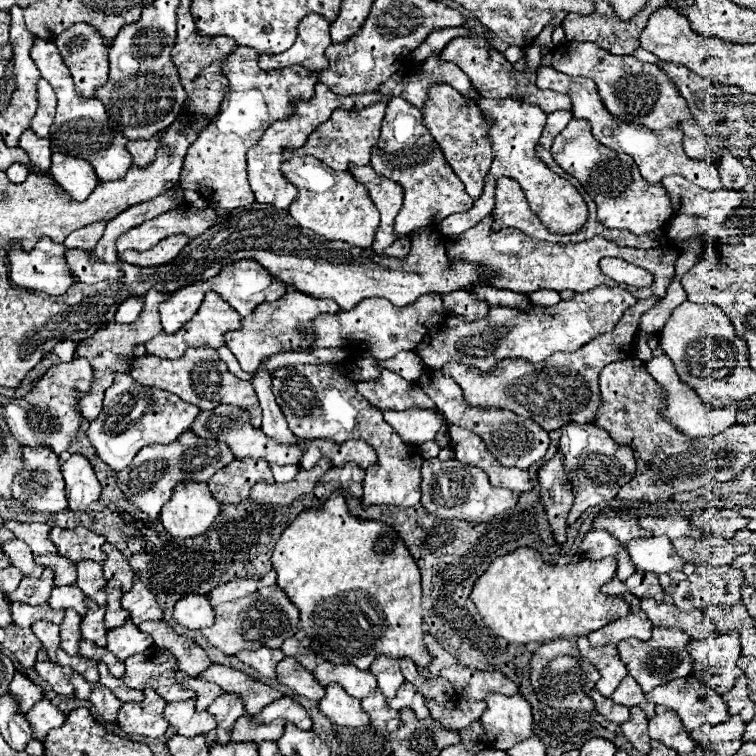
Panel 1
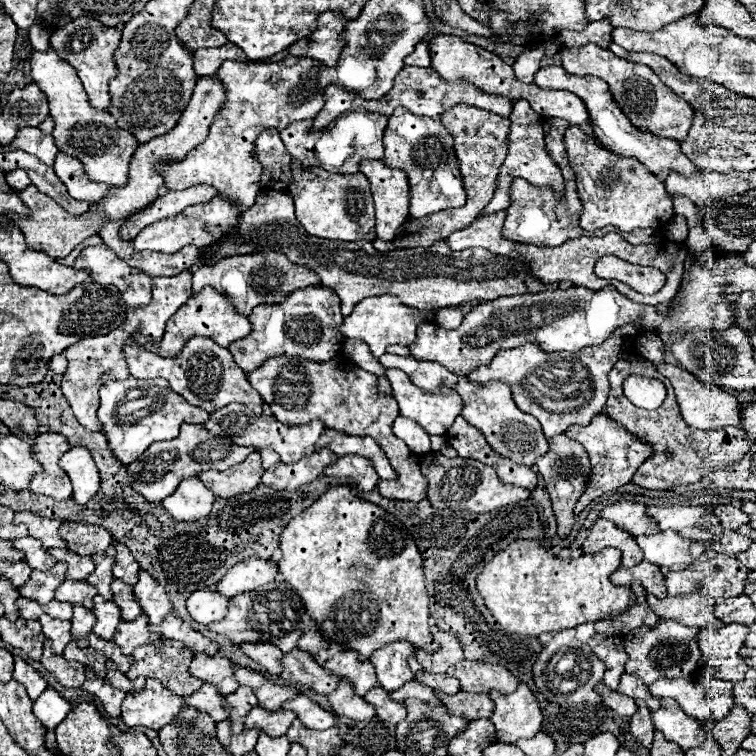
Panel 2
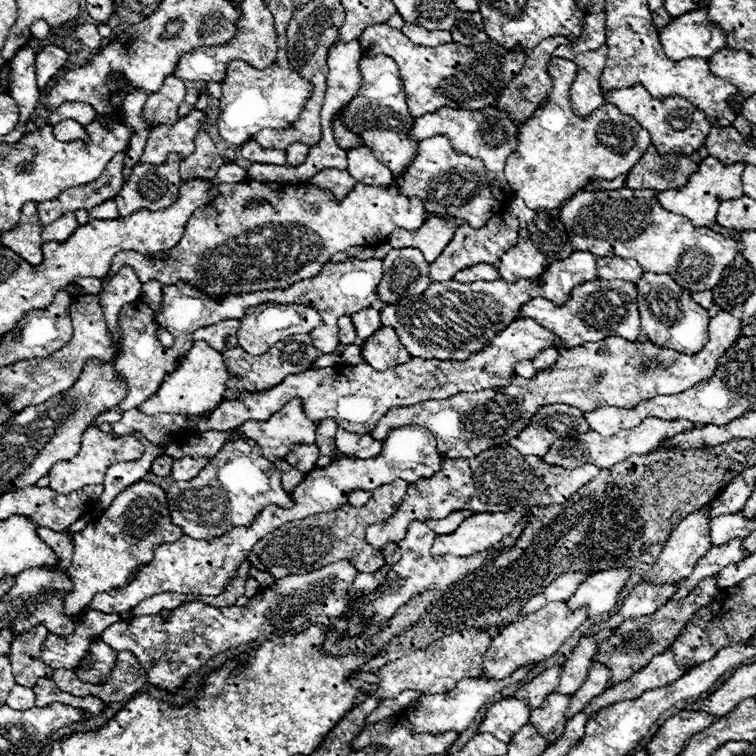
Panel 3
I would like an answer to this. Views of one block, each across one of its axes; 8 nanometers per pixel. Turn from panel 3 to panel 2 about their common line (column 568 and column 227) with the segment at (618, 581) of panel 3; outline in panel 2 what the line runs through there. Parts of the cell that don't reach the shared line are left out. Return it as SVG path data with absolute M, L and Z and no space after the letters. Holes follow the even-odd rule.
M210 588L198 590L198 592L190 594L190 598L186 600L186 608L188 608L190 616L204 626L208 626L216 620L222 620L222 616L226 616L226 612L228 612L228 606L230 606L230 598L222 596L218 590L210 590Z

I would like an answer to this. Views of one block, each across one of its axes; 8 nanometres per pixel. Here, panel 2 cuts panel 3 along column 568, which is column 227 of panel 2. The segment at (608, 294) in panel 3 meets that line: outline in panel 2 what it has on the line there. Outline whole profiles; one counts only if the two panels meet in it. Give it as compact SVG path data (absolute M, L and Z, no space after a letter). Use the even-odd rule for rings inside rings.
M204 288L202 292L194 294L186 304L182 304L182 308L168 320L166 332L162 338L162 346L160 346L160 356L176 356L190 336L208 336L216 344L228 348L232 342L242 340L250 332L252 332L250 320L246 316L238 314L234 304L230 300L226 300L224 294L220 294L214 288Z

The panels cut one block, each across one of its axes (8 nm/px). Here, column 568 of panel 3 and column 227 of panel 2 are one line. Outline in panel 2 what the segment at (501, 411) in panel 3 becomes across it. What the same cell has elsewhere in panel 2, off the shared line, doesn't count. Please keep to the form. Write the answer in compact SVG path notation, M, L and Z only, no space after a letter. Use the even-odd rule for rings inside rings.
M194 336L186 342L180 354L174 358L162 358L152 352L148 352L142 344L136 344L134 338L126 340L122 346L122 354L126 356L126 364L130 368L130 374L134 378L164 378L170 382L170 388L186 398L188 404L200 406L208 412L216 412L232 402L240 402L254 410L256 414L262 414L262 398L260 394L250 388L244 370L238 368L238 364L232 360L232 354L228 348L222 348L214 344L214 340L206 336Z

